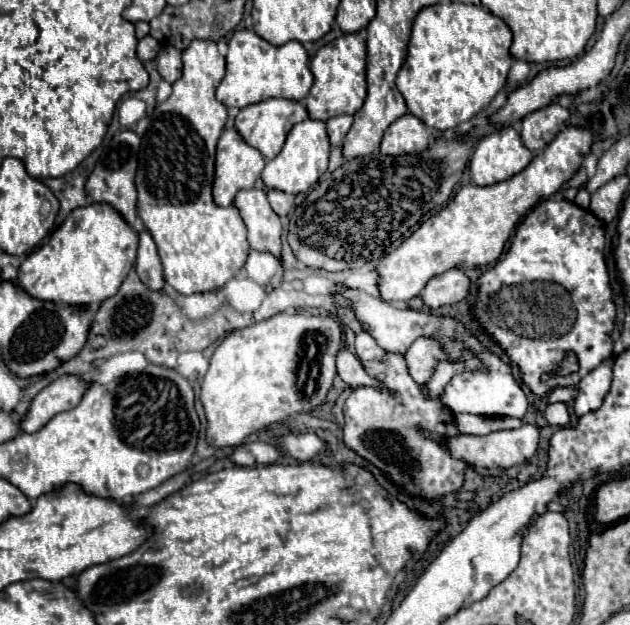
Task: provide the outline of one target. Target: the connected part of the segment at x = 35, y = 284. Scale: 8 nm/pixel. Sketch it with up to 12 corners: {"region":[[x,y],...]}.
{"region":[[105,202],[71,210],[19,266],[33,298],[91,306],[135,266]]}

